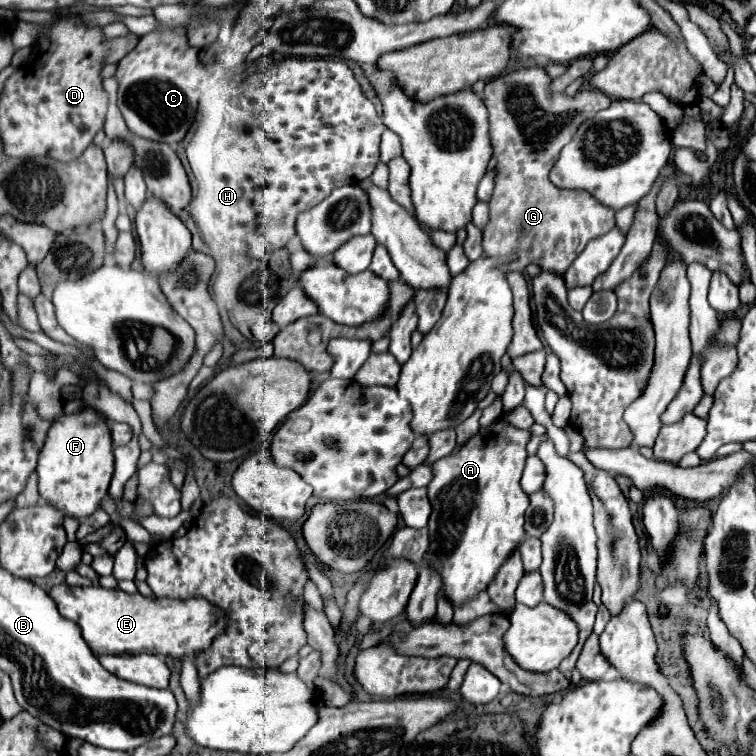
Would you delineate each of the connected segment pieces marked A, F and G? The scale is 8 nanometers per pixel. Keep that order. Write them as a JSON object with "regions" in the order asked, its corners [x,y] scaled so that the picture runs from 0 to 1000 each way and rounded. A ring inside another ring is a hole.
{"regions":[[[[656,554],[608,589],[598,602],[571,615],[574,631],[566,639],[571,681],[566,689],[569,724],[566,747],[585,763],[582,787],[598,800],[614,800],[646,779],[661,747],[688,724],[693,713],[693,676],[698,655],[688,647],[701,570],[669,562]]],[[[124,541],[79,552],[63,570],[48,626],[56,663],[74,671],[90,684],[119,684],[143,657],[143,642],[151,626],[148,581],[138,554],[132,554]]],[[[698,89],[698,91],[685,91],[685,94],[677,94],[677,97],[669,97],[669,99],[664,99],[661,104],[651,104],[651,107],[646,107],[643,115],[640,115],[638,134],[640,134],[643,144],[646,144],[651,205],[653,205],[653,210],[656,210],[659,216],[656,216],[656,247],[653,247],[651,263],[648,263],[648,269],[646,269],[646,271],[648,271],[648,292],[646,292],[646,298],[640,300],[640,319],[638,319],[638,324],[640,324],[640,335],[643,335],[646,340],[675,340],[675,337],[683,340],[680,345],[672,345],[672,348],[659,351],[661,358],[693,358],[693,353],[696,353],[698,348],[709,348],[709,351],[714,351],[714,353],[720,353],[720,356],[728,356],[728,358],[735,358],[735,361],[746,361],[746,358],[754,353],[754,348],[772,332],[772,327],[778,324],[778,319],[783,319],[783,316],[788,316],[788,313],[796,313],[799,308],[804,308],[804,306],[812,300],[812,279],[810,279],[807,274],[791,269],[791,266],[788,266],[780,255],[775,255],[775,253],[751,253],[751,250],[743,253],[743,250],[738,250],[738,247],[725,237],[725,229],[728,229],[730,218],[738,213],[738,205],[741,205],[743,194],[757,187],[757,181],[759,181],[762,171],[767,168],[767,163],[772,163],[775,157],[783,157],[794,144],[802,144],[802,142],[807,139],[807,128],[799,126],[796,120],[788,120],[788,118],[770,118],[770,120],[765,120],[759,128],[749,128],[746,123],[733,123],[733,120],[728,120],[728,118],[725,118],[725,110],[728,110],[728,102],[722,99],[722,94],[720,94],[717,89]]]]}

